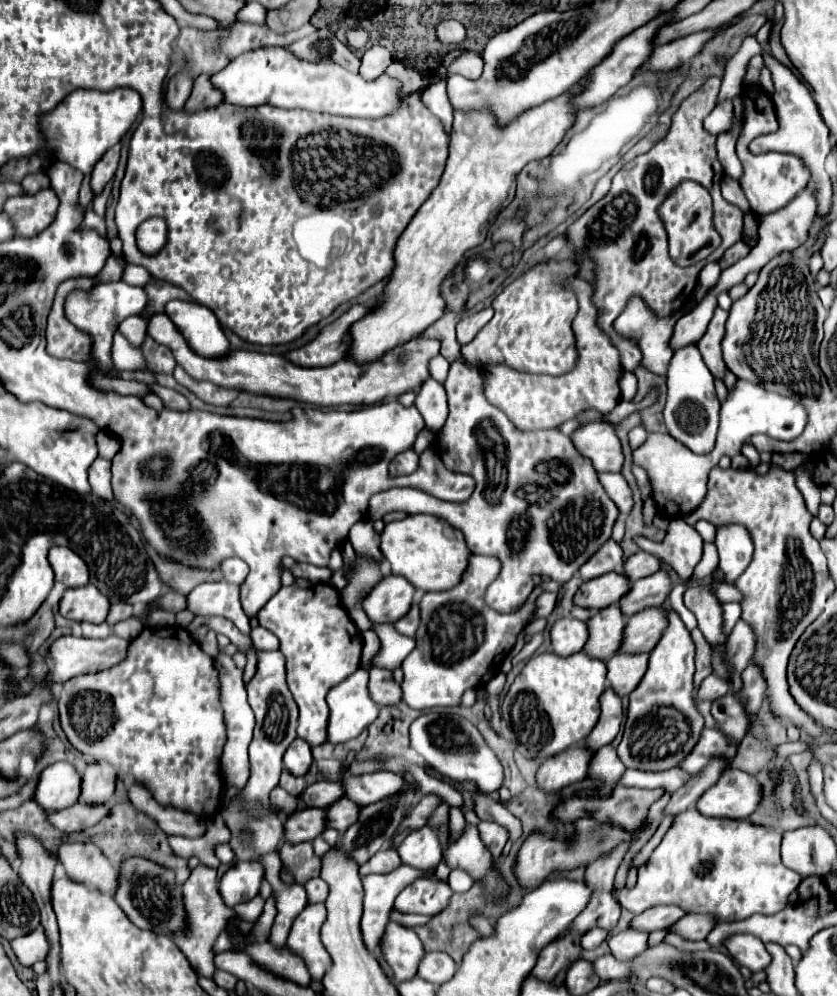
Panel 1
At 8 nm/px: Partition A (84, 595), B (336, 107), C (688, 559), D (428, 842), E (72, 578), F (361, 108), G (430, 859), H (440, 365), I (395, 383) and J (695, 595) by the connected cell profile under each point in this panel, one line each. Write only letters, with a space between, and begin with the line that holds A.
A
B F
C
D G
E
H
I
J

